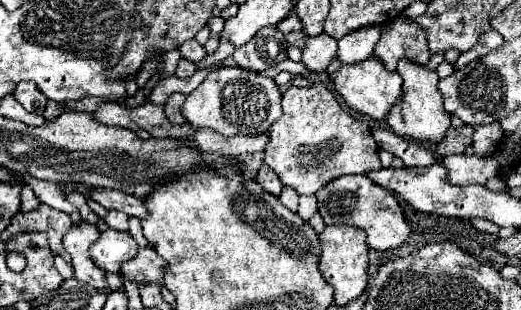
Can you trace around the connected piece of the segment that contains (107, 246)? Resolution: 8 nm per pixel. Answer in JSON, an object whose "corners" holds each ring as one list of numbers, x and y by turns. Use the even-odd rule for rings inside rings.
{"corners":[[107,229,99,235,99,239,91,245,93,263,109,273,119,273,121,265,135,257,137,243,129,233]]}

